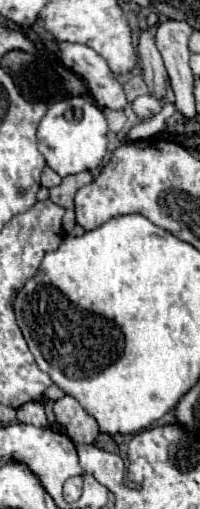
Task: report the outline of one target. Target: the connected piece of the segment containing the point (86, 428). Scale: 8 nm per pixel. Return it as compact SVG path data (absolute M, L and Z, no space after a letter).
M64 395L62 399L54 401L52 409L54 409L56 421L66 429L68 437L70 437L76 445L94 443L96 435L100 433L100 431L98 431L98 425L96 425L96 421L80 407L80 403L78 403L74 397Z

